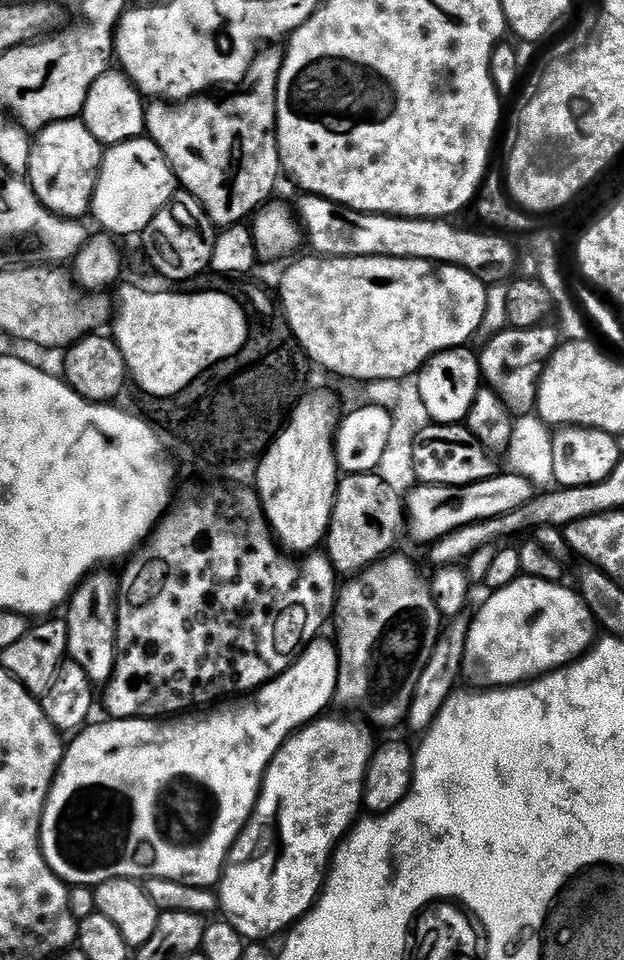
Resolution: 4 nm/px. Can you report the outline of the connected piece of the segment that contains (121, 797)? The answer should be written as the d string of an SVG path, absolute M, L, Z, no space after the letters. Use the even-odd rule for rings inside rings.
M317 638L303 648L296 656L291 666L264 683L251 693L250 698L236 698L231 702L221 703L213 712L205 716L192 716L196 714L180 714L175 718L137 718L135 720L105 719L105 724L89 723L83 730L77 731L67 745L64 761L52 783L50 797L50 824L52 820L52 852L50 848L50 867L61 880L72 886L95 886L113 880L126 878L127 880L153 880L154 878L170 878L174 882L182 882L199 888L212 888L219 885L220 874L224 865L228 863L228 853L232 851L240 831L244 829L252 812L256 809L256 800L260 796L260 786L264 782L264 771L269 762L278 754L278 750L287 742L294 732L299 732L305 724L323 717L324 712L336 698L336 683L339 674L339 654L337 645L330 639Z

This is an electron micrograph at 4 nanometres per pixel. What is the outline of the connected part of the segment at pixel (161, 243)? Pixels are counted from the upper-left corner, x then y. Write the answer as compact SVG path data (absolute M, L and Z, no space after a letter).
M178 190L170 202L166 202L166 206L154 214L150 226L144 228L144 256L158 275L173 282L203 276L209 271L217 235L217 229L204 207L190 193Z

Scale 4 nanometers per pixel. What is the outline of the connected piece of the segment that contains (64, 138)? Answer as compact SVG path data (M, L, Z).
M77 118L75 120L59 120L50 126L46 126L41 132L35 133L34 139L31 141L31 152L29 154L29 168L26 182L32 188L32 192L39 198L41 206L48 209L56 216L63 216L65 218L84 218L89 215L92 207L92 195L96 192L96 180L100 177L100 164L104 161L105 145L98 142L98 138L94 138L94 134L90 134L90 130L86 130L83 119Z

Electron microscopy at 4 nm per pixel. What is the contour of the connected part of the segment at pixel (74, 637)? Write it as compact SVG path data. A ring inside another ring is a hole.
M93 570L81 580L74 589L66 605L66 619L68 621L68 656L86 670L93 685L107 685L112 676L114 662L116 661L116 598L118 595L118 580L115 575L104 572L108 570Z

